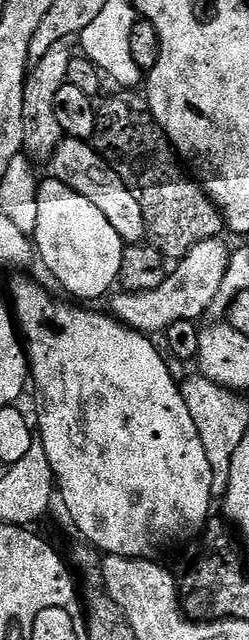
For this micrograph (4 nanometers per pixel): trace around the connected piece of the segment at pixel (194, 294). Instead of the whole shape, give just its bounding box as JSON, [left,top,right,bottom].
[110,238,229,334]

